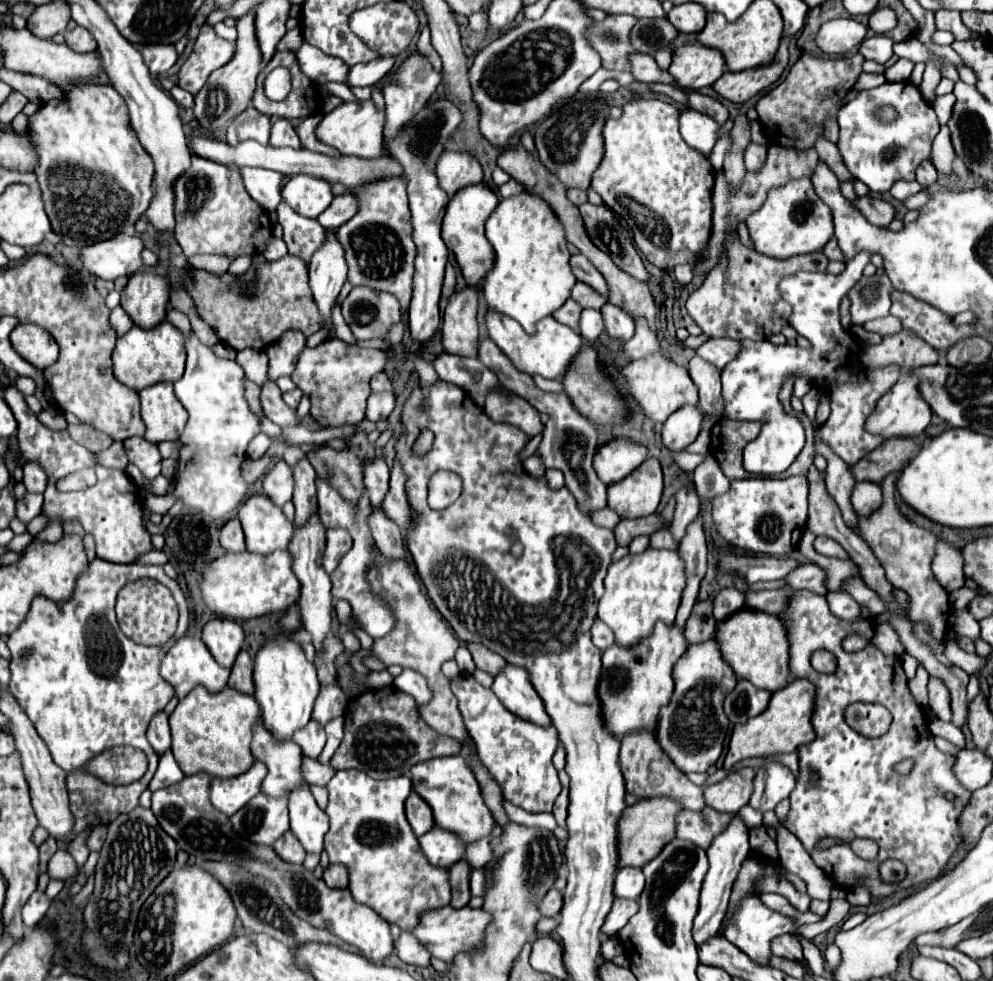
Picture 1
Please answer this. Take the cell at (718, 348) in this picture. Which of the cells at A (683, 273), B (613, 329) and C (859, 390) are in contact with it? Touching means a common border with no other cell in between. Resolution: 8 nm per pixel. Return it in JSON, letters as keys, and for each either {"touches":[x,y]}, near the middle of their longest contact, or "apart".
{"A":"apart","B":"apart","C":{"touches":[736,356]}}

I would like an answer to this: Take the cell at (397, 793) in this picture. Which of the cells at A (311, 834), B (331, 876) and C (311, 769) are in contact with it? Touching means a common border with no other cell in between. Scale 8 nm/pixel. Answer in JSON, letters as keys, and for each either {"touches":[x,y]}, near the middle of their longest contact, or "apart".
{"A":{"touches":[327,829]},"B":{"touches":[346,869]},"C":{"touches":[330,778]}}

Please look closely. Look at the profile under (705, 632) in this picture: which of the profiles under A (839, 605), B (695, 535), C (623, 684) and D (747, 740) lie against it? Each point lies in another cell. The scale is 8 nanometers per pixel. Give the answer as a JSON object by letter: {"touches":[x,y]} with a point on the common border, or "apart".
{"A":"apart","B":{"touches":[689,613]},"C":{"touches":[685,635]},"D":"apart"}

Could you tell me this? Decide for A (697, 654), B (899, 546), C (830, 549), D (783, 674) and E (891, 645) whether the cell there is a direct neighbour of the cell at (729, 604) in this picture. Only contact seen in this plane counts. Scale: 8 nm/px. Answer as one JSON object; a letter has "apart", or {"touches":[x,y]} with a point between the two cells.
{"A":"apart","B":"apart","C":"apart","D":{"touches":[731,614]},"E":"apart"}

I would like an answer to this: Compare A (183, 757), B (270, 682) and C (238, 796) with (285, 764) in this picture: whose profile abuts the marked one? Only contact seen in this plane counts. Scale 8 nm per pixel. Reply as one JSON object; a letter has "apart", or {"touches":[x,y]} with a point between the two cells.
{"A":{"touches":[251,739]},"B":{"touches":[273,733]},"C":{"touches":[266,772]}}

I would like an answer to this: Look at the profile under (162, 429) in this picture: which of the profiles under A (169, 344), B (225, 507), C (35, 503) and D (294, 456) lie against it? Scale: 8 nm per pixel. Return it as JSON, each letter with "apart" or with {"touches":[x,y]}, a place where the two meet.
{"A":{"touches":[155,383]},"B":{"touches":[184,407]},"C":"apart","D":"apart"}

